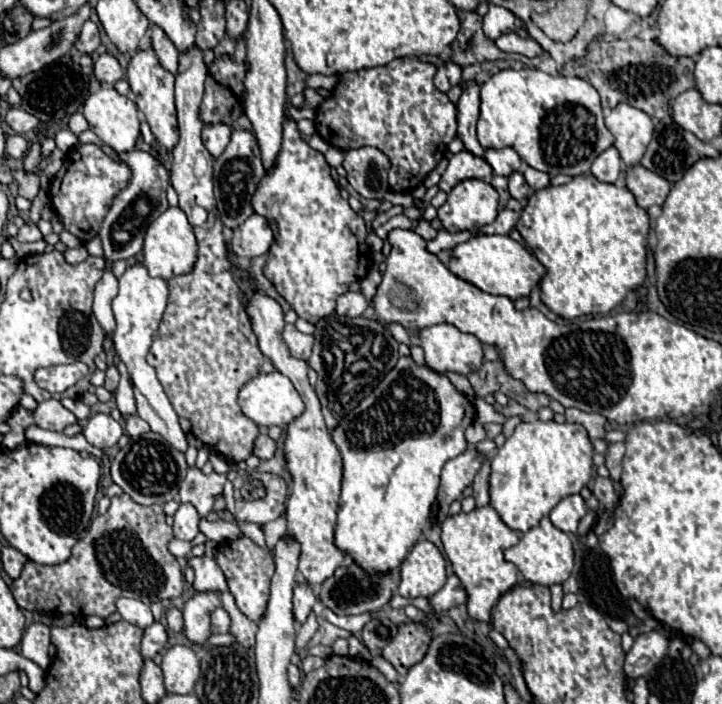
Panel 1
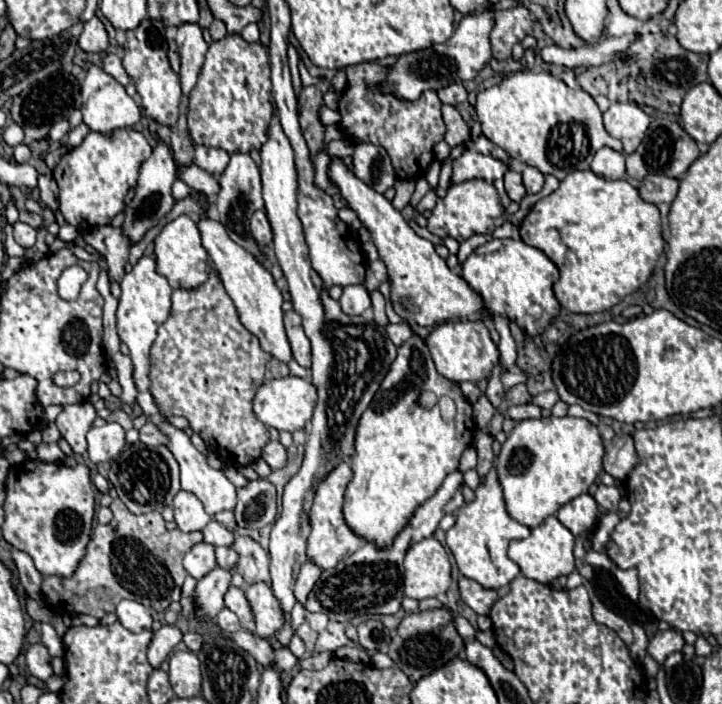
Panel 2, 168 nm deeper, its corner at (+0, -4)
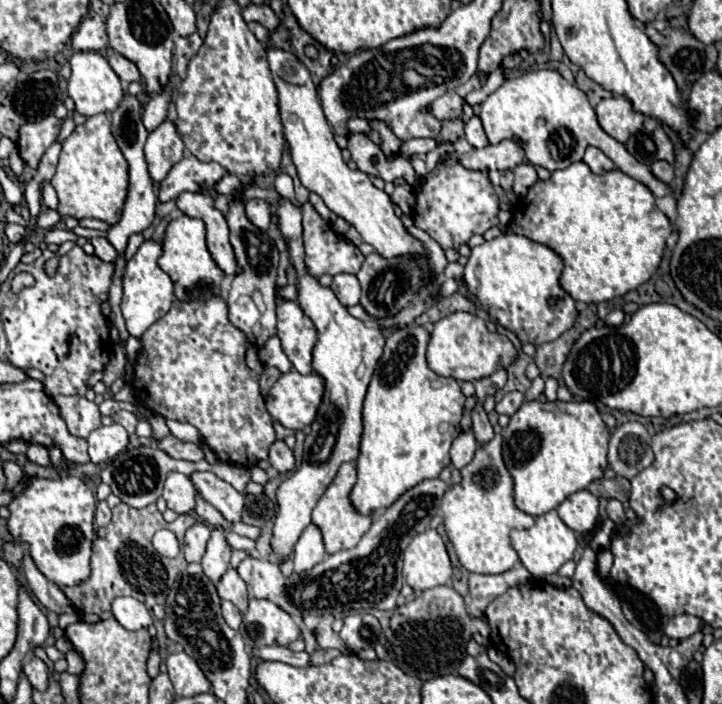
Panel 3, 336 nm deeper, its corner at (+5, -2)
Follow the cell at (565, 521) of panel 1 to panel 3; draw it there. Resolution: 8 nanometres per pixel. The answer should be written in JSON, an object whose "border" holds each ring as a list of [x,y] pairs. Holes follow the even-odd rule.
{"border":[[[580,490],[558,506],[558,516],[574,532],[588,532],[598,522],[598,498],[588,490]]]}

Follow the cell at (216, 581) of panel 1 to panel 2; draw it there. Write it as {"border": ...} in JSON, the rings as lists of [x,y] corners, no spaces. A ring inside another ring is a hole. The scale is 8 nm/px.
{"border":[[[197,542],[187,554],[185,554],[185,570],[193,576],[193,578],[203,578],[209,570],[213,570],[217,566],[215,560],[215,546],[207,544],[207,542]]]}

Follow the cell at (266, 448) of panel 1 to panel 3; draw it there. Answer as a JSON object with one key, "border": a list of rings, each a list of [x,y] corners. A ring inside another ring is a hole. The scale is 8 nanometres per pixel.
{"border":[[[276,440],[272,446],[270,446],[270,464],[280,472],[280,474],[286,474],[294,468],[294,454],[292,450],[282,442],[282,440]]]}

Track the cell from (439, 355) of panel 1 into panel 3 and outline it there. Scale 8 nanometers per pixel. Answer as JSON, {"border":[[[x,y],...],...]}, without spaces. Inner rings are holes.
{"border":[[[454,312],[434,324],[428,344],[428,366],[438,376],[452,376],[456,380],[480,380],[498,368],[508,368],[516,358],[512,342],[502,334],[488,332],[484,320],[468,312]]]}

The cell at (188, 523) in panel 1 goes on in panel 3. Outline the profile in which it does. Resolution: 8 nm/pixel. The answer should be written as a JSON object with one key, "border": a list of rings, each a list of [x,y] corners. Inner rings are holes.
{"border":[[[172,472],[164,486],[164,500],[176,514],[190,514],[196,508],[196,490],[184,474]]]}

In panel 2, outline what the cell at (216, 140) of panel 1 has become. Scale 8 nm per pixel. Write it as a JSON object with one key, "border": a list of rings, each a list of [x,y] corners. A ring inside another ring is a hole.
{"border":[[[195,146],[195,164],[205,168],[209,174],[221,174],[221,170],[229,164],[229,154],[219,148]]]}

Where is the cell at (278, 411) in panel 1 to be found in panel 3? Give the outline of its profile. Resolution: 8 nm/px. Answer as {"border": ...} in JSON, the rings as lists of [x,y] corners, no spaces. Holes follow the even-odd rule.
{"border":[[[294,368],[282,374],[266,396],[268,414],[290,430],[304,430],[316,418],[324,382],[314,372],[304,376]]]}

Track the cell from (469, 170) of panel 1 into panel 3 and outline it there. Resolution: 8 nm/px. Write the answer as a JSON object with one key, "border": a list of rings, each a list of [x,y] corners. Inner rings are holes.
{"border":[[[502,140],[496,146],[472,148],[470,152],[460,156],[460,164],[470,170],[490,172],[490,170],[512,170],[524,162],[524,152],[520,152],[520,144],[514,140]]]}

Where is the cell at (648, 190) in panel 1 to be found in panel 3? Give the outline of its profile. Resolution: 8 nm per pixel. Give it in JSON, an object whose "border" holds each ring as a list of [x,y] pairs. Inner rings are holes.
{"border":[[[658,160],[656,164],[652,164],[650,170],[652,170],[652,174],[654,174],[658,180],[662,180],[664,184],[670,184],[672,178],[674,178],[674,168],[672,168],[670,164],[664,164],[662,160]]]}

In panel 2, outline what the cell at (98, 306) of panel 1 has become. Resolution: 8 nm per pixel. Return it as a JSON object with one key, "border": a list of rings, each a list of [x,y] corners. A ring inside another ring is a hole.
{"border":[[[95,226],[93,230],[87,230],[83,234],[83,240],[105,256],[109,280],[111,282],[121,280],[125,274],[123,266],[127,264],[129,250],[131,250],[129,242],[125,242],[125,234],[121,234],[121,228]]]}

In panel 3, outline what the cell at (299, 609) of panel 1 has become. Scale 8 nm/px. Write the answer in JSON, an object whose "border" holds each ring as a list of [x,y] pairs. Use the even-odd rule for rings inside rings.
{"border":[[[310,524],[302,532],[302,536],[294,548],[294,572],[304,574],[306,570],[314,568],[324,556],[326,556],[326,552],[324,552],[320,530],[314,524]]]}

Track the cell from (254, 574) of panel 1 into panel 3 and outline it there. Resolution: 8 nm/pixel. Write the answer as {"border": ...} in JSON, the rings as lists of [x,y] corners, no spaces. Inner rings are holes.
{"border":[[[250,598],[248,612],[244,614],[244,624],[240,626],[240,634],[248,650],[268,644],[288,646],[292,640],[300,638],[300,630],[290,614],[274,602],[262,598]]]}

